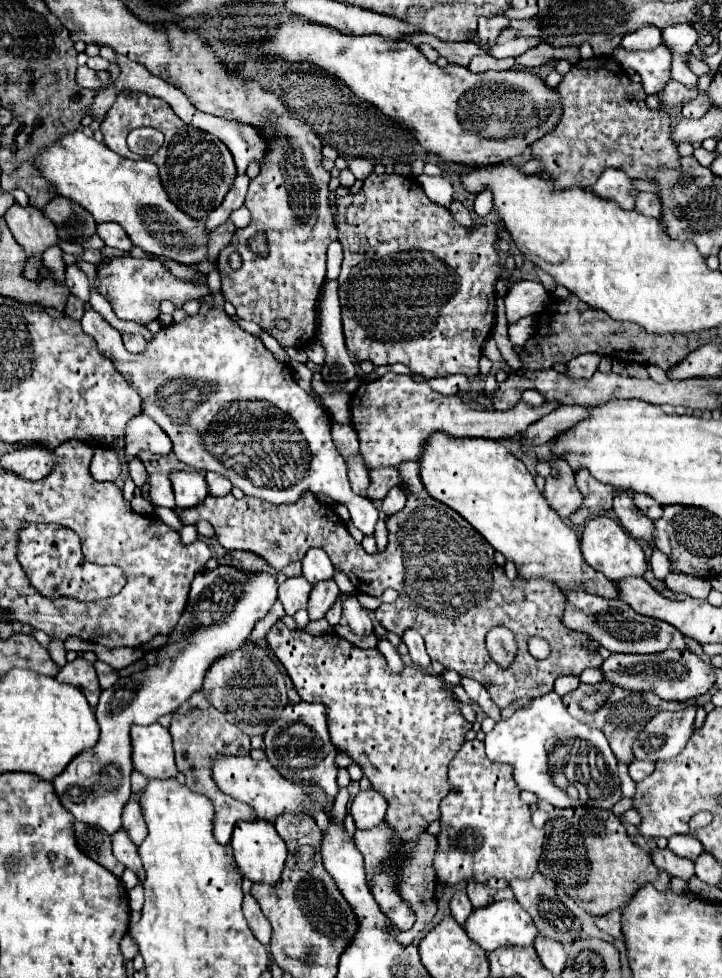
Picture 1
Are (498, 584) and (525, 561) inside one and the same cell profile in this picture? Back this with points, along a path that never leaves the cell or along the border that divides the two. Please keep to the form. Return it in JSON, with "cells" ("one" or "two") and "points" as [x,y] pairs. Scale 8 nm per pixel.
{"cells":"two","points":[[517,579],[545,579],[556,584],[566,601],[562,623],[563,626],[569,629]]}

